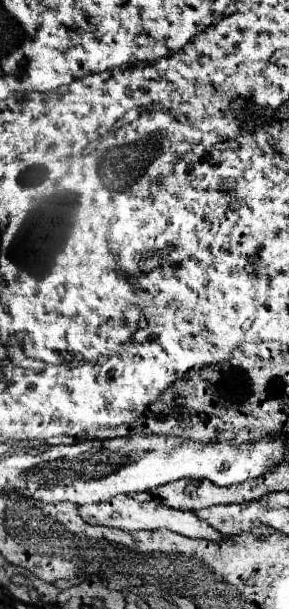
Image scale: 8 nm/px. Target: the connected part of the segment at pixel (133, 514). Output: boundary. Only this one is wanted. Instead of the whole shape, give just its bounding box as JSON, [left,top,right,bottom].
[78,494,224,540]

